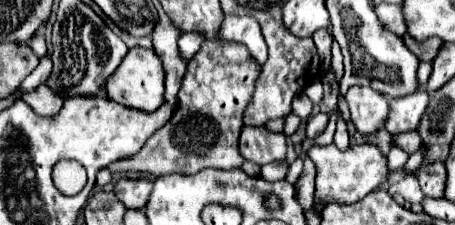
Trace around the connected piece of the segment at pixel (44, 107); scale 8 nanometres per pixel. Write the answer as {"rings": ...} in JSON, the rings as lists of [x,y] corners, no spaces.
{"rings":[[[46,84],[38,86],[38,90],[30,94],[24,94],[22,100],[26,100],[34,108],[34,112],[40,116],[56,116],[56,112],[60,112],[64,104],[64,100],[56,96]]]}

